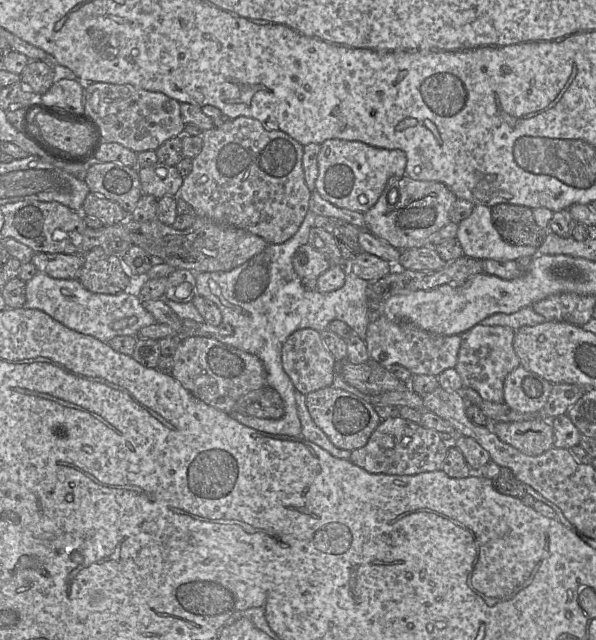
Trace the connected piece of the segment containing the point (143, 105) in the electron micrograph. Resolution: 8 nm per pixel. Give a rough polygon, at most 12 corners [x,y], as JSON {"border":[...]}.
{"border":[[84,83],[104,142],[136,153],[183,135],[180,102],[130,84]]}

